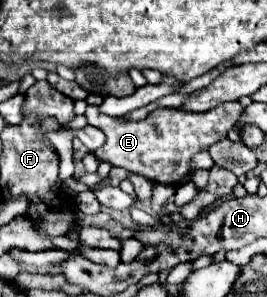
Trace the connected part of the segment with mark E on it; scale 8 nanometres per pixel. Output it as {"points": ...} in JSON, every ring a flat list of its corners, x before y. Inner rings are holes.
{"points":[[224,102,206,112,188,112,178,108,156,108,140,122,128,122,100,114,100,106,90,104,86,108,88,124,100,128,106,134,106,144,94,154,114,166,124,166,126,170,140,174,158,184,178,186,192,172,192,156,208,150,212,144,226,138,228,130,236,126,244,106,236,102]]}

